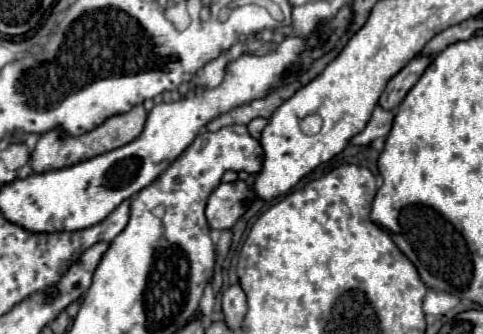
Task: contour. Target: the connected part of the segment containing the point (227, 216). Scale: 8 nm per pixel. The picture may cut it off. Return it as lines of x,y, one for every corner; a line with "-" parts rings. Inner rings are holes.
232,181
232,183
220,183
206,203
206,219
212,229
230,229
238,217
246,211
246,205
242,201
252,199
250,187
244,181

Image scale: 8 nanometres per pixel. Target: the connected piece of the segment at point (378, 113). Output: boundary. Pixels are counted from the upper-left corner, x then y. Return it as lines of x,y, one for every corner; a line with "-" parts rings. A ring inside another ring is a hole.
376,107
372,111
372,117
370,117
368,125
364,127
364,131
354,135
350,139
350,143
352,145
370,145
370,141
374,141
376,137
386,137
390,133
392,121
394,121
394,113
392,111
384,111
384,109

